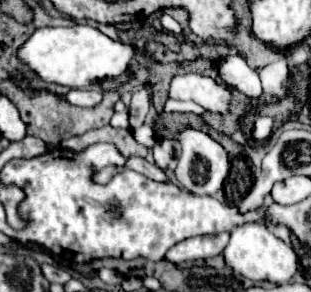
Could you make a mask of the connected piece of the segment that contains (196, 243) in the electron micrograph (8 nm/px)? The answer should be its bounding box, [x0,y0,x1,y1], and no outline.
[166,233,230,263]

